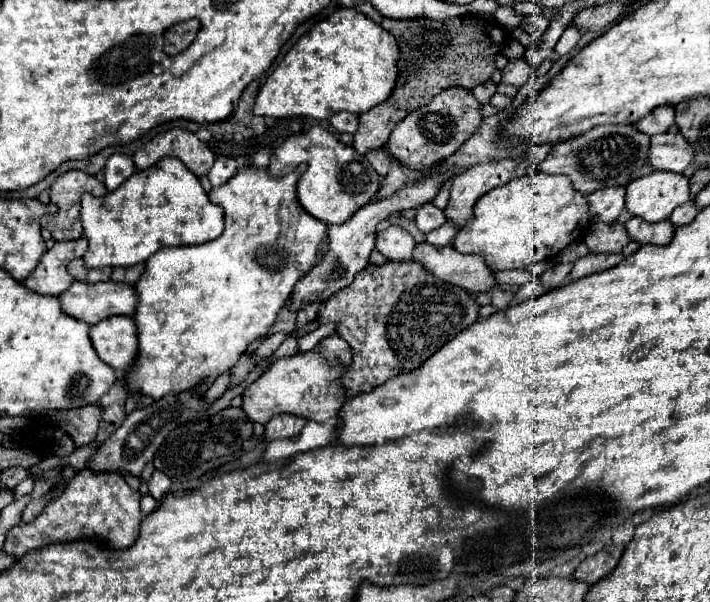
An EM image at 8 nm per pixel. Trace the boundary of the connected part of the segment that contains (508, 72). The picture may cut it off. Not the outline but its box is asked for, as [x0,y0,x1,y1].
[502,58,532,88]

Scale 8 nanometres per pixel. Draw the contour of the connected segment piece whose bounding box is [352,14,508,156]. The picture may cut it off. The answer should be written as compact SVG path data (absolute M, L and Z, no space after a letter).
M474 14L456 16L452 20L446 20L444 24L432 24L432 20L384 18L380 26L394 34L400 44L400 76L390 100L360 116L360 126L354 134L352 148L362 156L374 148L384 148L392 128L410 112L426 106L442 90L452 86L472 90L474 86L486 82L496 70L496 54L502 52L508 44L508 30L504 26L498 26L496 22L478 18Z

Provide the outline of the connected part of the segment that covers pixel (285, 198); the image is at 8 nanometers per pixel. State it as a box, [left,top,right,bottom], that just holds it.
[124,166,326,400]

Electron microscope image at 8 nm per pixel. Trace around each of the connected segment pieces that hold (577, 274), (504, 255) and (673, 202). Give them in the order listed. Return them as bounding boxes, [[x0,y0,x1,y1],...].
[[570,254,624,280],[452,172,588,270],[626,172,690,222]]

